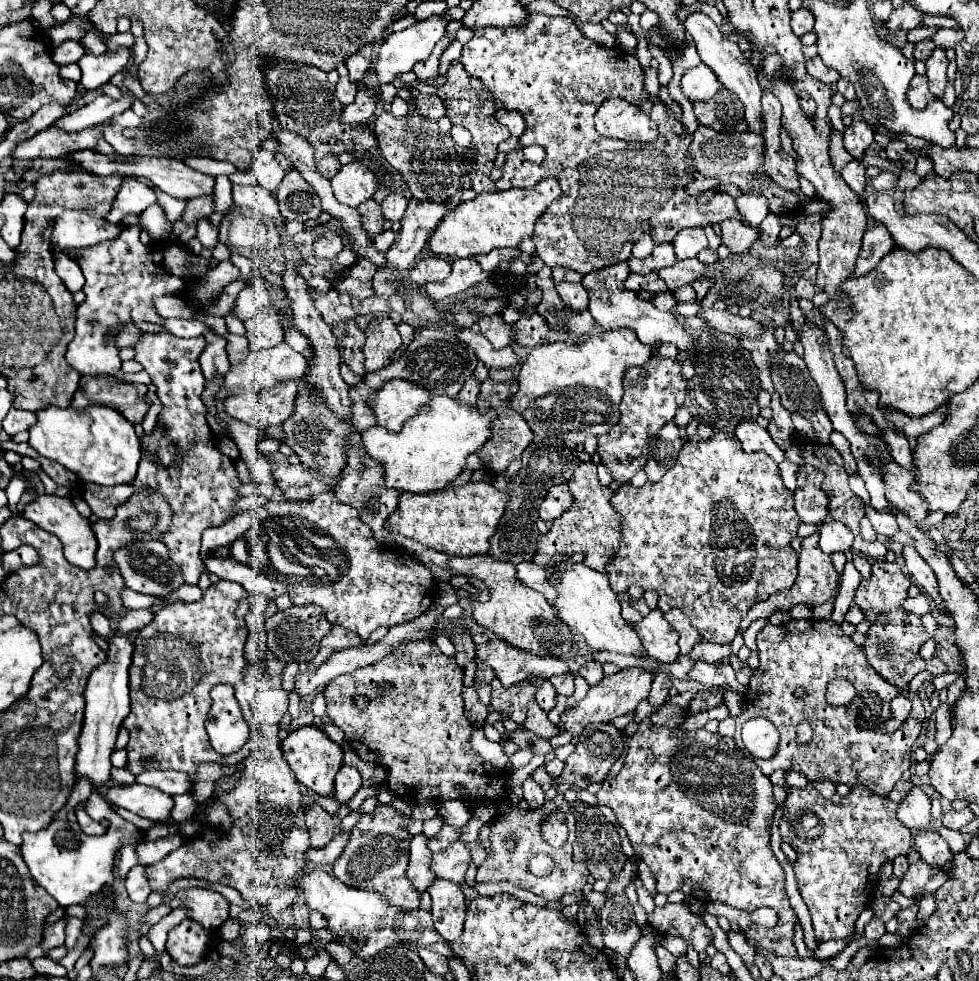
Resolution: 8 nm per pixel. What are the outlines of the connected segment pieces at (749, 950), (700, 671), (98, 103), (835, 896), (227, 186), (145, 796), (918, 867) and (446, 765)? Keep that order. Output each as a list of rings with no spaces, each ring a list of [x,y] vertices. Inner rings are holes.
[[[733,930],[728,931],[727,936],[729,944],[741,956],[743,963],[754,963],[756,953],[754,948],[745,940],[745,936]]]
[[[695,660],[693,668],[687,674],[691,680],[697,680],[701,684],[705,684],[707,688],[713,686],[725,686],[725,676],[721,674],[721,670],[715,664],[709,664],[705,660]]]
[[[123,92],[123,96],[119,100],[113,100],[107,94],[99,94],[89,104],[85,104],[83,108],[79,108],[71,114],[65,114],[61,120],[55,122],[55,126],[63,128],[67,132],[77,132],[77,130],[85,130],[85,128],[95,126],[95,124],[103,124],[111,116],[121,114],[127,108],[131,108],[133,100],[135,100],[135,96],[129,92]]]
[[[813,784],[805,788],[791,786],[783,818],[779,822],[779,832],[785,842],[789,842],[797,850],[797,862],[793,864],[799,892],[811,912],[815,936],[823,942],[829,938],[847,938],[855,930],[855,922],[863,908],[869,906],[869,894],[877,888],[879,870],[887,860],[893,860],[899,854],[907,854],[911,846],[909,828],[901,826],[897,820],[897,802],[889,800],[887,796],[877,796],[864,785],[855,785],[851,792],[842,798],[839,804],[823,798]]]
[[[218,176],[215,178],[215,207],[214,211],[227,211],[228,208],[233,204],[232,199],[232,184],[229,178]]]
[[[113,784],[105,792],[111,804],[131,810],[133,814],[149,820],[165,820],[173,808],[173,798],[157,788],[143,784]]]
[[[917,860],[913,864],[909,864],[907,874],[901,878],[901,886],[899,892],[905,896],[915,896],[915,894],[929,894],[929,892],[937,892],[941,888],[941,884],[945,884],[945,870],[933,870],[933,866],[929,866],[923,860]]]
[[[433,640],[411,641],[401,644],[398,650],[391,650],[377,664],[359,668],[347,676],[337,676],[329,686],[325,686],[325,700],[329,702],[327,716],[335,726],[339,726],[345,732],[347,742],[363,762],[387,768],[387,786],[395,796],[409,798],[415,804],[439,804],[443,800],[491,800],[495,804],[507,802],[507,772],[485,762],[469,744],[473,726],[465,718],[461,688],[463,672],[457,666],[455,658],[445,656]],[[383,686],[389,686],[389,690],[381,692]],[[355,696],[367,696],[369,706],[365,710],[359,710],[355,704]],[[353,730],[357,734],[355,738],[359,738],[367,746],[353,746]],[[413,734],[416,741],[413,741]],[[403,743],[419,743],[419,746],[393,746]]]

